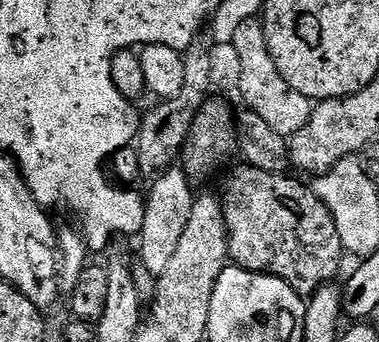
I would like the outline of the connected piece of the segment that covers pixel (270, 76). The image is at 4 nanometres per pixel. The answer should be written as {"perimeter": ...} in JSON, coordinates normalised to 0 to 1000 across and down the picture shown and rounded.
{"perimeter":[[[678,50],[649,58],[620,94],[609,132],[633,187],[628,251],[649,292],[646,307],[678,327],[681,339],[736,395],[763,404],[794,383],[823,333],[821,289],[752,251],[755,243],[731,211],[720,170],[710,164],[694,67]]]}

